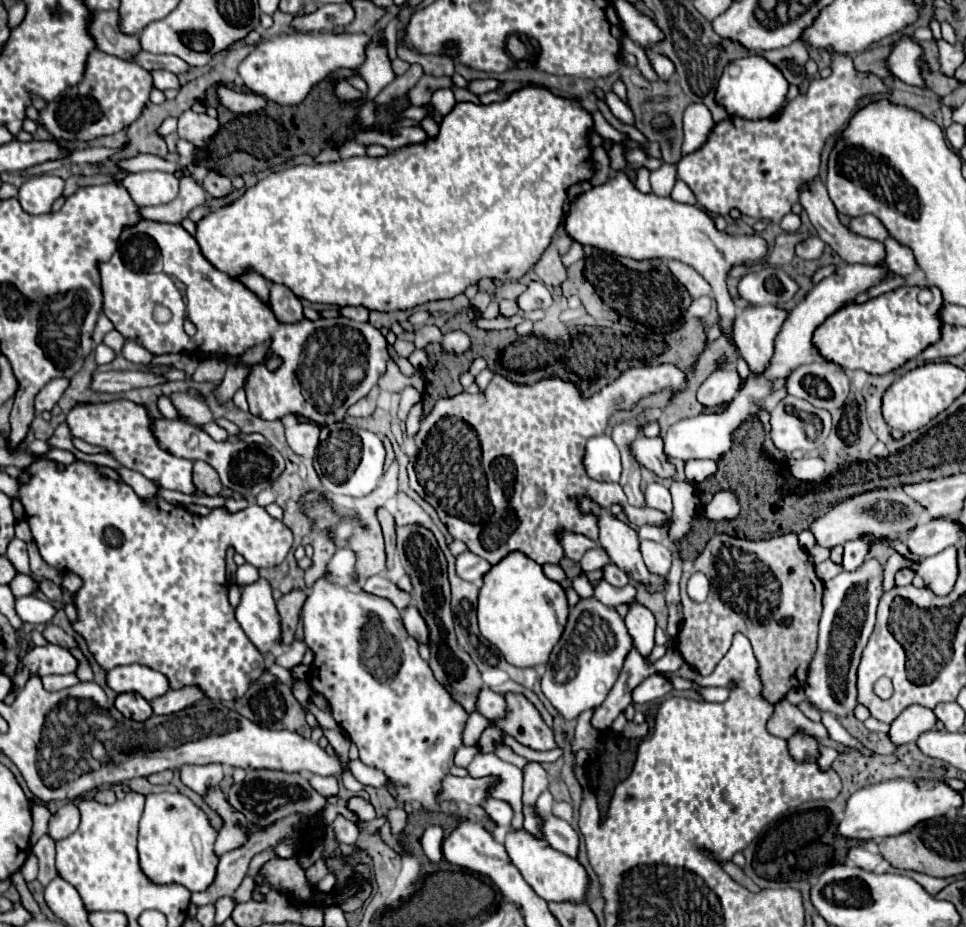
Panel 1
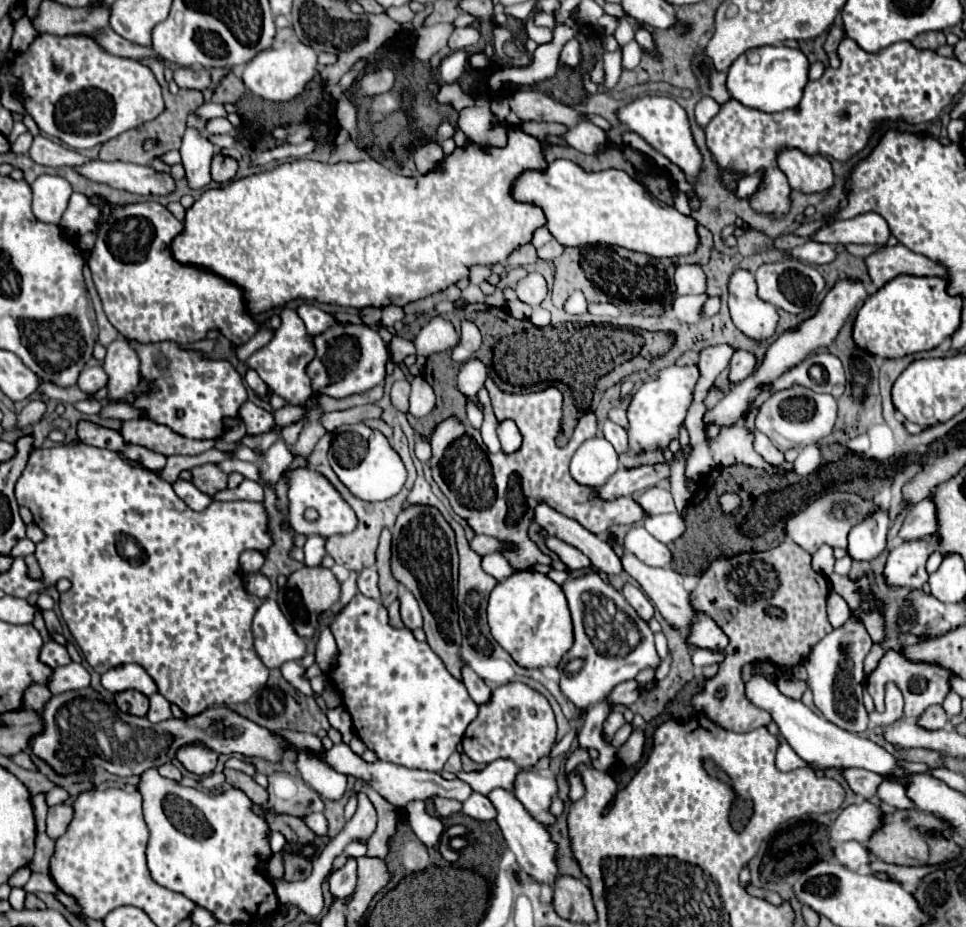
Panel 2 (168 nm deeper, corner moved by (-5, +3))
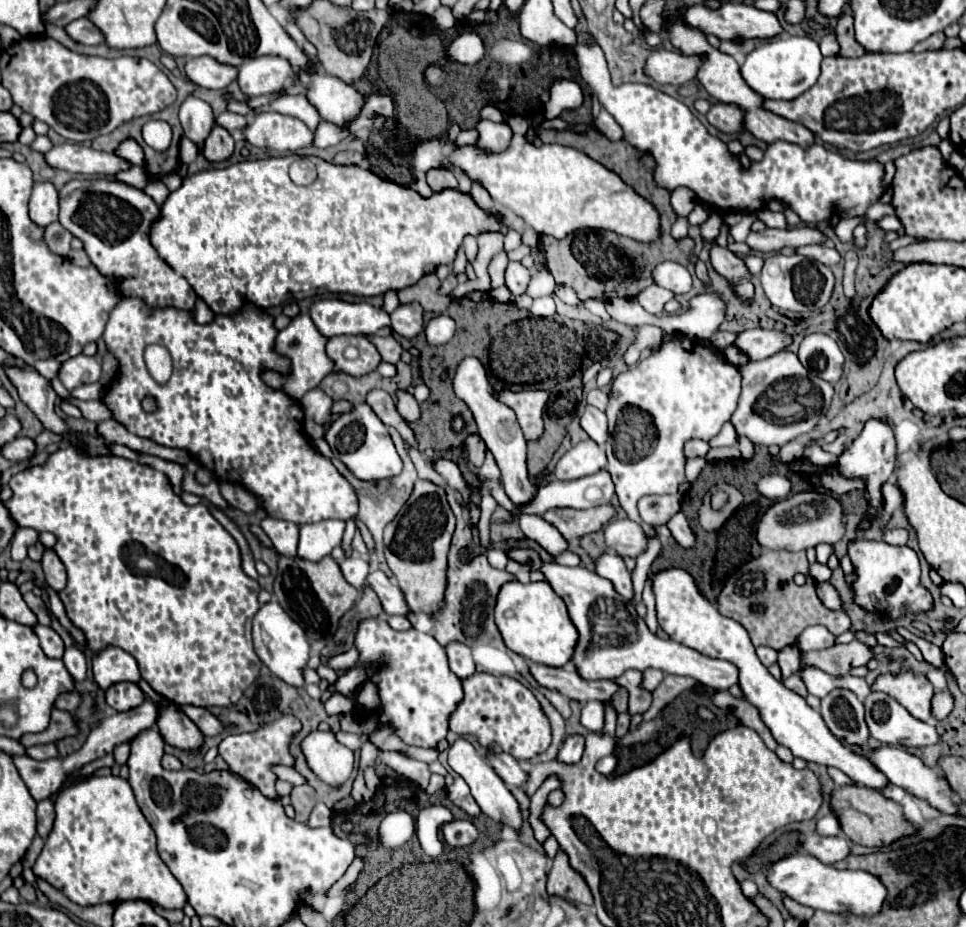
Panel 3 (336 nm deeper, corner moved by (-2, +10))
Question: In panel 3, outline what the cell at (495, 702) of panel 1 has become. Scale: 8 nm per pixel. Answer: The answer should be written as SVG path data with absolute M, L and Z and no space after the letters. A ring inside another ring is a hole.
M451 642L447 648L447 658L449 658L449 666L451 670L461 678L471 678L475 674L475 662L471 656L471 648L463 646L461 642Z

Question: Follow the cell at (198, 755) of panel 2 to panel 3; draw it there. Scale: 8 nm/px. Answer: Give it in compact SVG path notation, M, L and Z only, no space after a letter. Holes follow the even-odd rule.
M165 704L159 708L159 732L163 740L185 752L199 752L205 736L201 730L175 706Z

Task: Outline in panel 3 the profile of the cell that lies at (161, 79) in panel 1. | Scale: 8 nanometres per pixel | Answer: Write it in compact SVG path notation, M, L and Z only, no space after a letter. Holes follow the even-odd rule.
M199 56L199 58L187 60L185 74L197 86L225 90L237 78L237 68L221 64L211 56Z

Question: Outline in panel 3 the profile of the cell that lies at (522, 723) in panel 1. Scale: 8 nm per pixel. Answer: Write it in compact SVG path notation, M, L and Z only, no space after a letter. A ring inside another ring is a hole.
M477 672L463 680L465 698L451 714L449 728L459 736L475 736L483 748L497 744L503 752L517 760L531 760L545 752L551 744L551 724L535 694L519 680L509 676L491 676Z

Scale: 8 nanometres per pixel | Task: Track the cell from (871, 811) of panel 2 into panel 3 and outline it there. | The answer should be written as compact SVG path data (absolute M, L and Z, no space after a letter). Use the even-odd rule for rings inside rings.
M831 812L829 816L821 818L821 820L817 822L817 832L823 834L823 836L837 836L837 834L841 834L841 824L839 824L837 814Z

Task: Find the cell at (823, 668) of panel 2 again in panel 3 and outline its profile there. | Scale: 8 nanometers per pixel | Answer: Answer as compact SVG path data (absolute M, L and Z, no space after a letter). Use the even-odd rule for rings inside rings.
M835 688L821 698L821 716L827 728L835 736L845 738L847 744L867 744L869 728L865 724L865 708L851 690Z

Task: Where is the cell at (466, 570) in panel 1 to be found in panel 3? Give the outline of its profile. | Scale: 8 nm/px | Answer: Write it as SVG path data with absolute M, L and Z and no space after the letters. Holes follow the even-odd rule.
M487 550L487 560L489 560L489 564L493 566L493 568L499 568L499 570L505 570L505 566L507 566L507 554L503 552L503 550Z

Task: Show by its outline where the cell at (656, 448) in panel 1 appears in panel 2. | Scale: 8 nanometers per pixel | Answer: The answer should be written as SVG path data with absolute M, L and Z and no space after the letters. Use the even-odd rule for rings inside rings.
M606 419L606 421L602 423L602 433L604 433L604 439L612 443L612 447L616 449L616 453L624 453L624 451L628 449L626 431L624 431L620 425L616 425L616 423L612 423L612 421Z

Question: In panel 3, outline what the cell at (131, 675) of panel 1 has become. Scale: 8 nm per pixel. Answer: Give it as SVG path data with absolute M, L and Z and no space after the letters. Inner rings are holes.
M109 646L97 656L93 656L91 668L93 668L95 682L103 690L107 690L115 682L139 682L141 680L137 660L125 650L115 648L115 646Z

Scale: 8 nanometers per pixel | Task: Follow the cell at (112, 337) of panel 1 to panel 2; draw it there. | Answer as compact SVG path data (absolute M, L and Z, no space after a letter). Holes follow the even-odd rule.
M118 337L108 345L108 353L102 369L108 375L108 399L110 403L122 401L140 383L140 361L136 351L124 337Z

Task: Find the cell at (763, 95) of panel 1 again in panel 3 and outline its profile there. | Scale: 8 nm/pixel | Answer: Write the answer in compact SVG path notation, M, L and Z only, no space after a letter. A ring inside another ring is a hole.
M783 34L779 40L761 44L753 52L749 52L739 70L747 86L755 90L759 96L771 100L795 100L817 82L821 58L823 56L815 40Z

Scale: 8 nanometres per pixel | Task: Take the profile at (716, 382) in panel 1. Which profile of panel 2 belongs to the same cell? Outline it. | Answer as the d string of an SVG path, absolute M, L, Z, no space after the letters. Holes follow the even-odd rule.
M736 349L732 355L732 361L730 361L730 381L740 383L742 379L746 379L754 371L756 363L758 361L756 361L754 353L744 351L744 349Z

